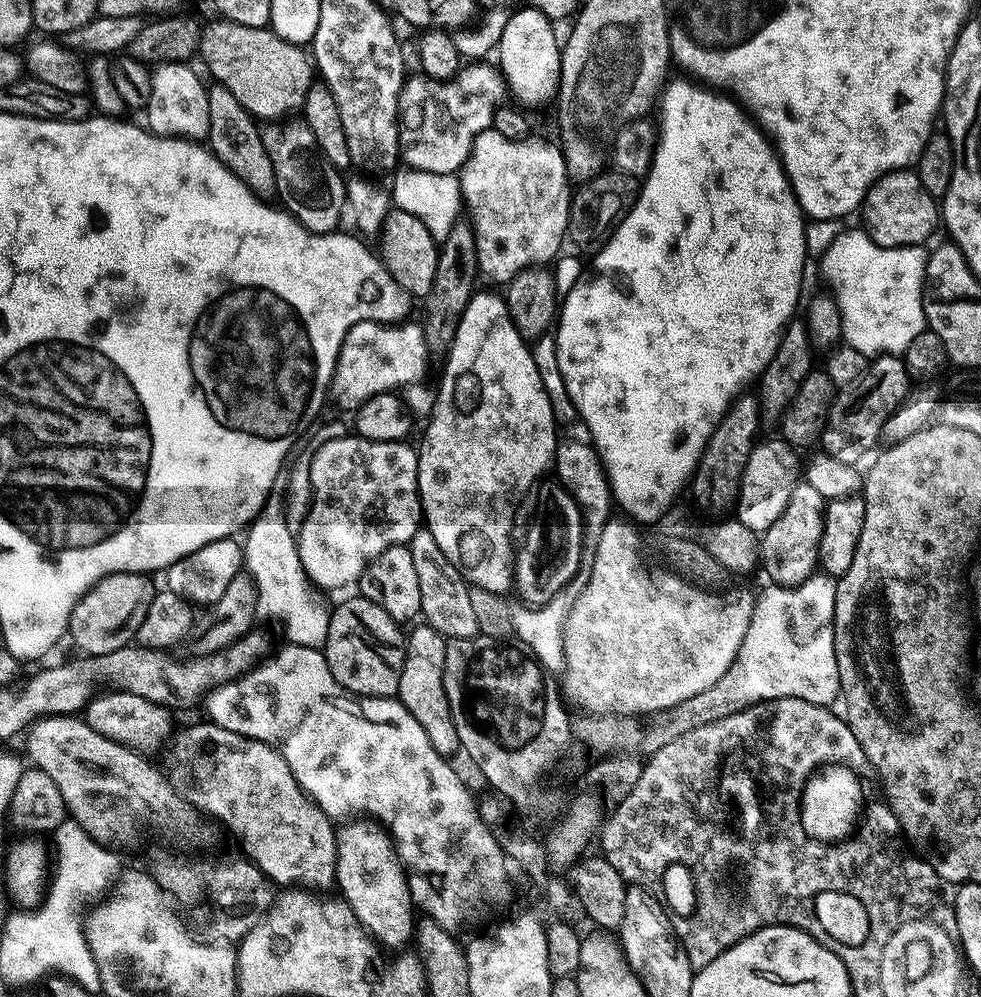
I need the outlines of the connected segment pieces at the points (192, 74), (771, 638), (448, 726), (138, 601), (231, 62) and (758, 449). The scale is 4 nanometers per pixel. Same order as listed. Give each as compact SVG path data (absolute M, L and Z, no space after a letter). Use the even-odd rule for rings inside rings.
M187 63L156 64L151 69L152 85L150 98L146 105L148 131L157 136L174 136L200 142L208 135L210 122L210 92L204 89L202 81L196 77L196 72Z
M813 574L800 584L791 586L768 586L764 593L756 596L756 605L752 611L749 629L746 630L746 638L742 638L742 646L736 654L734 666L729 669L727 675L721 678L713 688L697 695L692 702L679 708L684 718L691 718L696 722L709 722L729 716L731 712L740 711L739 704L752 705L756 696L769 696L770 699L781 699L781 690L784 687L782 670L795 668L800 672L803 680L808 684L832 684L839 685L838 662L834 652L804 652L796 642L788 636L780 636L778 622L784 620L786 606L800 594L808 592L808 602L814 602L816 612L826 612L826 624L832 624L834 618L834 602L836 601L836 580L831 576ZM758 626L768 626L766 634L758 634ZM776 632L776 634L770 634ZM754 634L756 638L754 638Z
M427 626L416 628L409 634L398 699L406 706L408 713L416 719L418 726L426 730L426 738L430 738L430 746L434 746L434 750L438 750L440 756L451 758L461 751L461 746L458 730L454 726L454 718L450 714L450 702L446 698L444 689L445 643L445 637Z
M114 572L102 577L77 600L68 619L70 640L72 636L73 642L92 658L129 645L138 626L142 626L142 618L146 618L146 610L150 610L154 587L148 580L147 575L138 572Z
M215 19L203 25L198 56L204 59L209 74L220 83L219 87L260 122L276 120L294 108L303 109L304 99L314 83L314 64L309 53L301 45L286 42L268 28Z
M775 439L768 440L765 444L757 443L753 447L751 454L748 455L748 461L744 463L734 499L735 519L757 534L762 534L770 526L774 526L774 522L786 508L786 502L790 500L794 486L798 483L797 453L784 439Z

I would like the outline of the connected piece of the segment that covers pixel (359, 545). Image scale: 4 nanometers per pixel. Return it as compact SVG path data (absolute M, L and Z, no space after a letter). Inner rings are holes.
M349 434L337 440L325 440L320 449L312 452L310 482L312 505L306 514L306 522L298 533L300 565L324 588L340 588L343 584L355 585L364 567L390 544L408 544L414 533L422 528L420 487L418 486L417 449L408 442L398 440L363 440ZM380 500L380 528L367 520L368 503Z

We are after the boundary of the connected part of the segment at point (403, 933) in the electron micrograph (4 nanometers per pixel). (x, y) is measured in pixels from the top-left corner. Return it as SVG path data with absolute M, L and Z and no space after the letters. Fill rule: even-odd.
M343 828L339 829L336 842L336 884L344 895L343 903L351 908L360 927L377 945L400 948L414 936L414 901L408 889L406 869L383 831Z

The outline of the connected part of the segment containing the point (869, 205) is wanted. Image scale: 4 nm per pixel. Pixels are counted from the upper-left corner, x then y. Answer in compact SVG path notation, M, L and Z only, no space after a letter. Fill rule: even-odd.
M915 171L888 172L876 181L864 196L863 231L878 246L883 248L914 248L923 245L938 228L938 204L922 186Z

